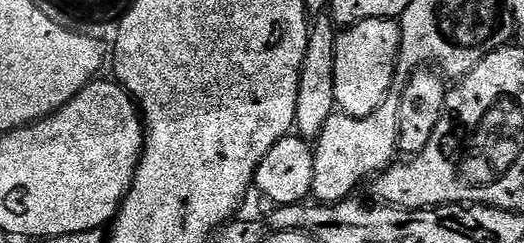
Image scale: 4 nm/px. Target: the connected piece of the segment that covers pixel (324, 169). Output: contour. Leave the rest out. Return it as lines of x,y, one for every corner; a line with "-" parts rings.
394,88
387,92
383,104
366,118
353,118
344,112
334,112
325,124
322,132
315,139
313,159
315,160
315,176
313,177
312,197
318,202
343,202
354,193
353,189
364,178
372,174
380,175
394,161
393,152
398,149
398,124
401,90

